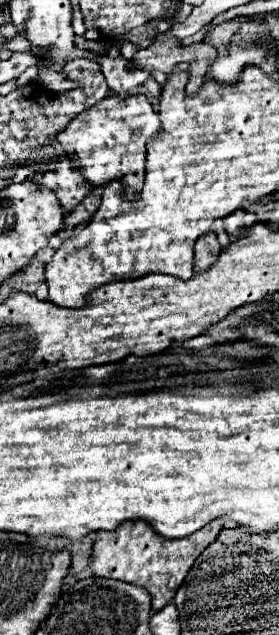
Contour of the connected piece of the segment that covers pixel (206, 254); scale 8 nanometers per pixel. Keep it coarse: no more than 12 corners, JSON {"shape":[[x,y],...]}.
{"shape":[[214,232],[200,236],[194,272],[202,272],[218,258],[222,246]]}

